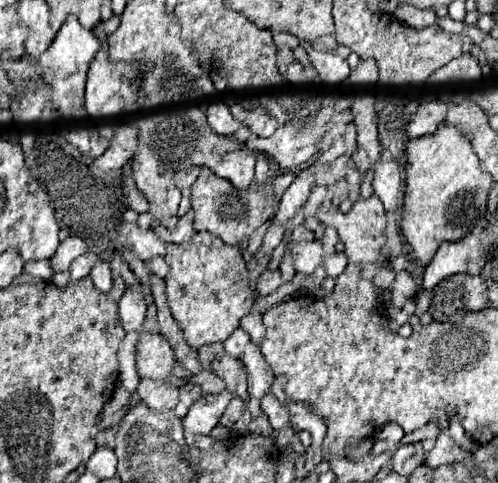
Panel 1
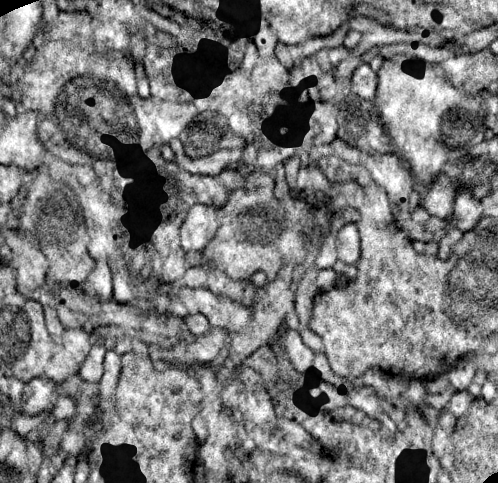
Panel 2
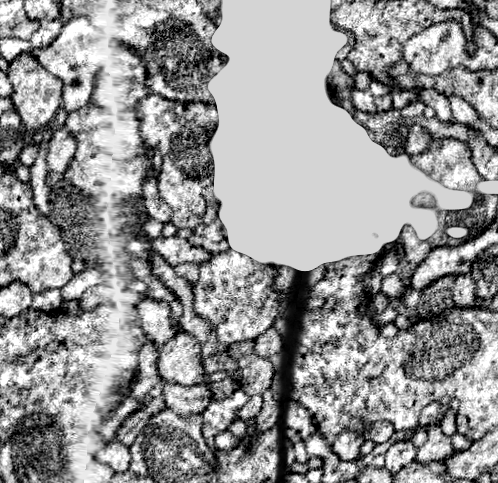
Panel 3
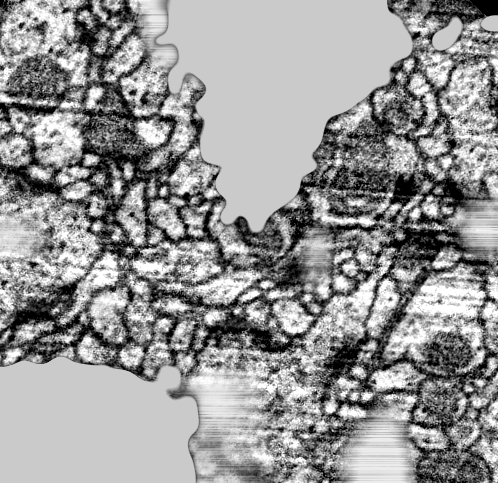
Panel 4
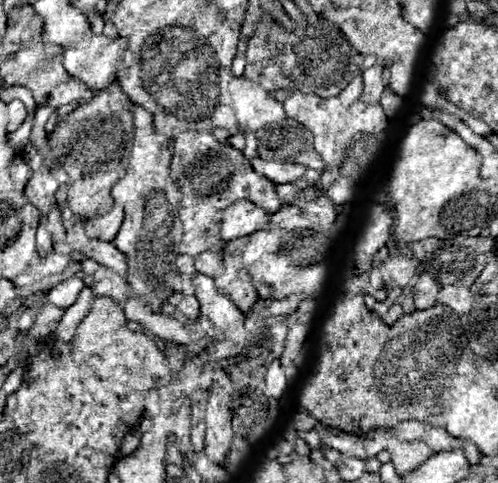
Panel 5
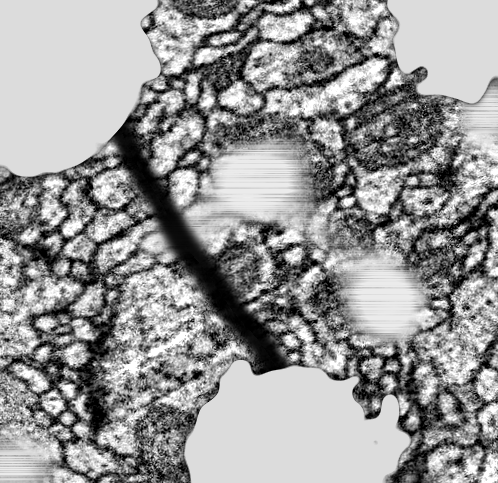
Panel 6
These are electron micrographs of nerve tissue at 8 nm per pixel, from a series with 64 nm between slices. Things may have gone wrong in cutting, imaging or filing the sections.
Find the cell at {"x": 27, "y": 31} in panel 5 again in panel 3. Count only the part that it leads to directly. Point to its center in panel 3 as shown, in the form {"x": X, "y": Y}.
{"x": 37, "y": 95}

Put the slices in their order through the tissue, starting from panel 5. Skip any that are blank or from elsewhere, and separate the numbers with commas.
5, 2, 6, 4, 3, 1

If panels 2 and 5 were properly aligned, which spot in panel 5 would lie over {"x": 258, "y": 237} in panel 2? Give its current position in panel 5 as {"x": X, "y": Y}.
{"x": 288, "y": 256}

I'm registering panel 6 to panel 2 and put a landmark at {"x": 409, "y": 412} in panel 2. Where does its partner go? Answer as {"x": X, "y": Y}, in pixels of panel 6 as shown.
{"x": 59, "y": 347}

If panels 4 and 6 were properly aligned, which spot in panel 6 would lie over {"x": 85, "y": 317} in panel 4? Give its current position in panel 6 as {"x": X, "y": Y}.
{"x": 106, "y": 158}

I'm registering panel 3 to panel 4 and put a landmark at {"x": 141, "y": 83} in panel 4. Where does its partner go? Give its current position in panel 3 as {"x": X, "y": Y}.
{"x": 83, "y": 176}

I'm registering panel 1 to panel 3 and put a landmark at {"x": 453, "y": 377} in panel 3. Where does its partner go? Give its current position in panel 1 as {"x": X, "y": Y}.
{"x": 462, "y": 380}

